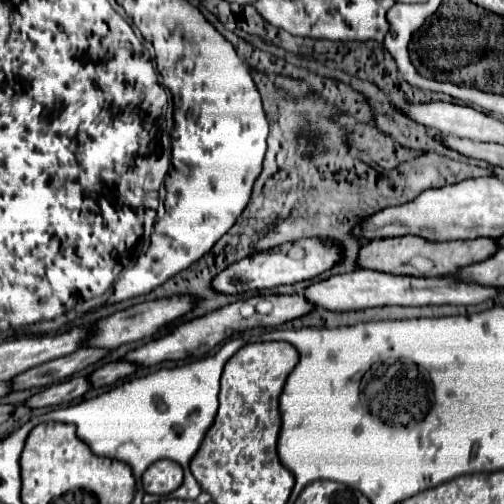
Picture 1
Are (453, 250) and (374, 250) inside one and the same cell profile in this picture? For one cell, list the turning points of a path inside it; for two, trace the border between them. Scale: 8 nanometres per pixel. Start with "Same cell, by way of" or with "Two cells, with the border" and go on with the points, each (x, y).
Same cell, by way of (414, 248)

